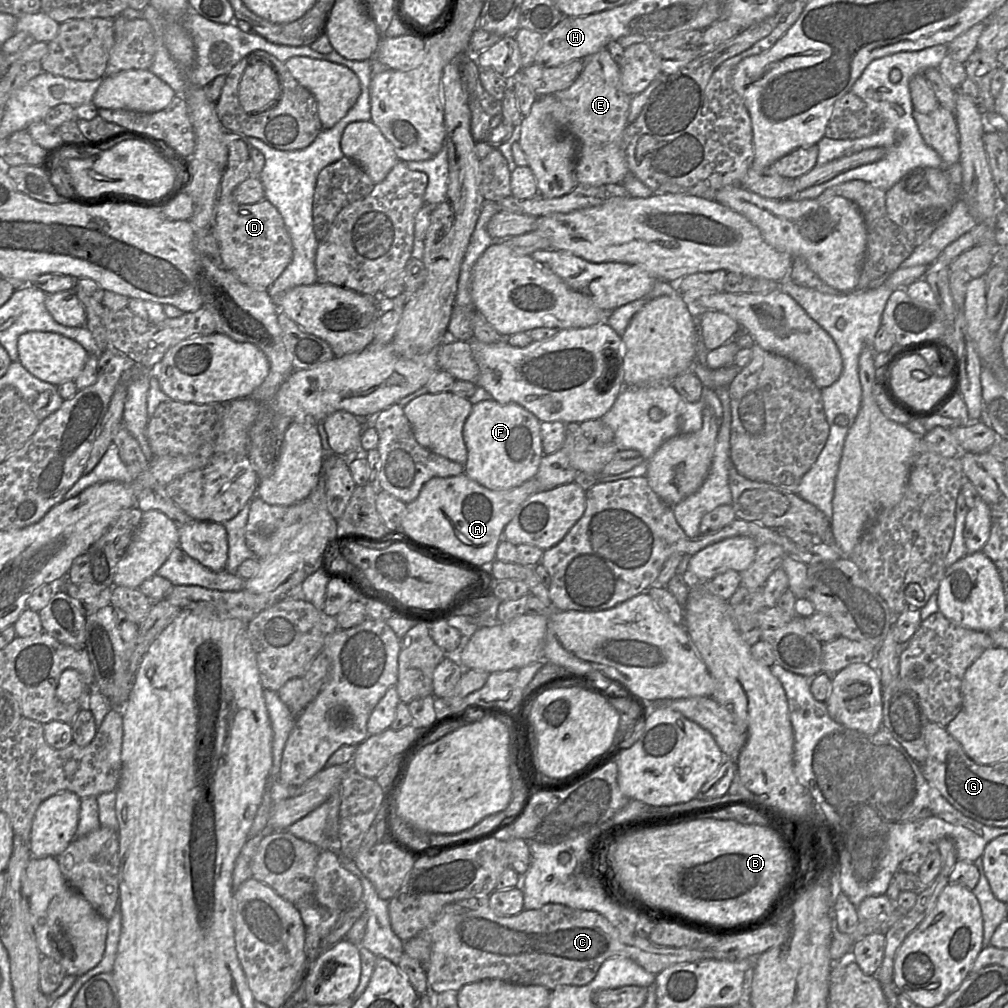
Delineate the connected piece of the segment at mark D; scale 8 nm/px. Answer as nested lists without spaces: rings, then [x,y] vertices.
[[[226,131],[228,161],[223,173],[216,206],[216,232],[222,266],[241,282],[255,289],[265,289],[281,275],[293,256],[291,238],[278,210],[266,199],[254,204],[238,204],[233,198],[236,187],[250,176],[246,137]]]

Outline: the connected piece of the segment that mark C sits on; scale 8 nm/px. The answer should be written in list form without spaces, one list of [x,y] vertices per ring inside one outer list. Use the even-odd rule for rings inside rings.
[[[489,896],[473,897],[446,905],[436,920],[418,936],[431,943],[431,957],[425,965],[429,992],[459,991],[464,985],[486,979],[499,979],[520,985],[541,985],[549,990],[560,985],[583,986],[596,976],[602,963],[611,957],[626,957],[647,972],[659,972],[681,963],[714,959],[712,950],[692,950],[657,946],[649,939],[623,935],[596,911],[549,903],[539,909],[523,910],[514,916],[500,916],[489,905]]]

